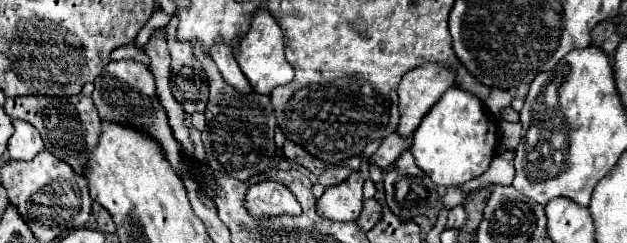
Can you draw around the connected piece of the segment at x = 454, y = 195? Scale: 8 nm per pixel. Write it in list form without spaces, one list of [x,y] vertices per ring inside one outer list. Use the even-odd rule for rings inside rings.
[[[448,188],[444,198],[442,198],[442,206],[450,210],[450,208],[454,208],[458,204],[464,204],[464,200],[466,200],[466,194],[462,194],[460,188]]]

